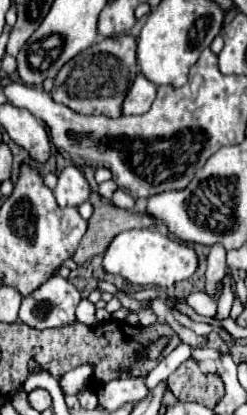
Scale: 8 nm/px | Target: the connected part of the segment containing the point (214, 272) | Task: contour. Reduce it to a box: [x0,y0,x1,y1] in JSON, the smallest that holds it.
[205,243,225,295]

